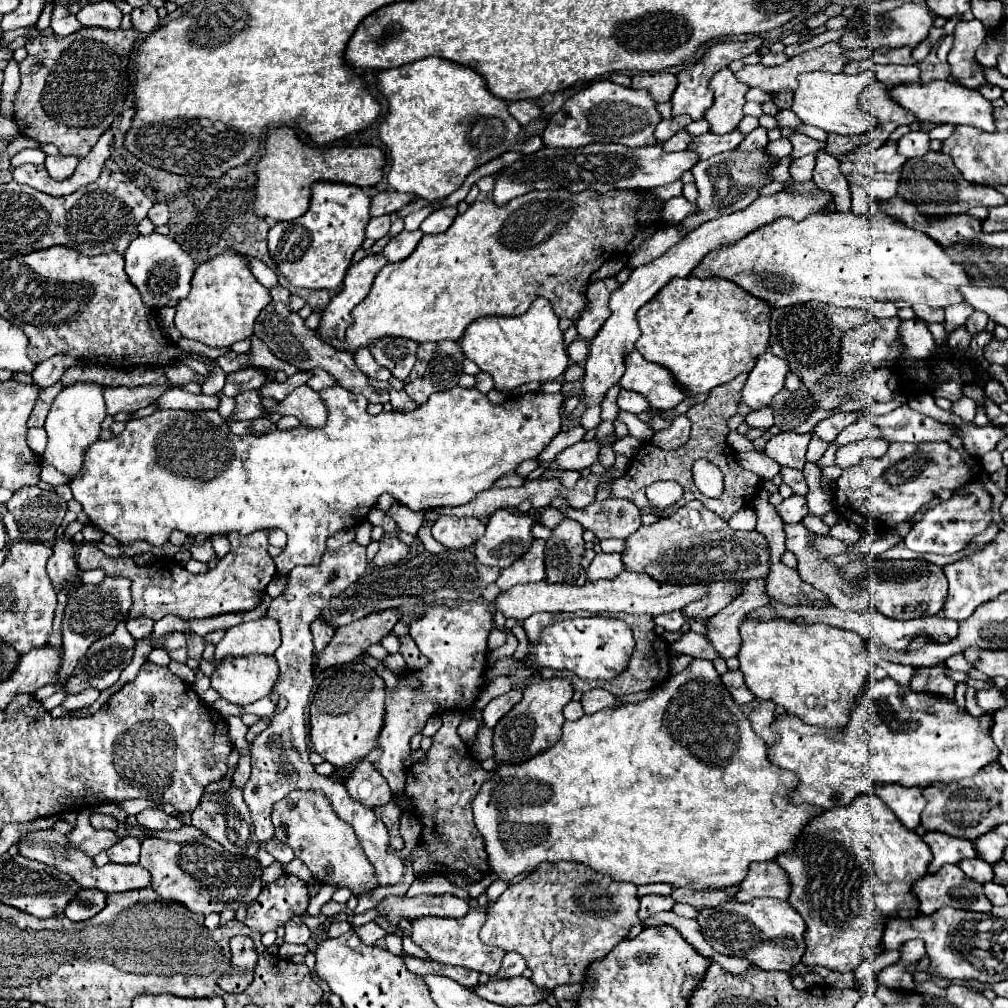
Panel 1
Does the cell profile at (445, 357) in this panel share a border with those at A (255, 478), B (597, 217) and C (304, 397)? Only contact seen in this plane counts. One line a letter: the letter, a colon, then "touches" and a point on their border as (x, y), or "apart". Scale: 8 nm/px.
A: touches (438, 391)
B: touches (449, 340)
C: apart

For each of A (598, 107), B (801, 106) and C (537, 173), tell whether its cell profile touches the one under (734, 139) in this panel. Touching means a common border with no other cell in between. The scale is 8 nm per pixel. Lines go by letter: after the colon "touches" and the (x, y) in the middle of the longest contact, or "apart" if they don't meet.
A: apart
B: apart
C: touches (694, 152)

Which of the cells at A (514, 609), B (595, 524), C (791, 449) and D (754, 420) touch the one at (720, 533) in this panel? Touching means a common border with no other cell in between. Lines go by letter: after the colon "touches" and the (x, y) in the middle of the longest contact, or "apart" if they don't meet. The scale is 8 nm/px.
A: touches (664, 581)
B: touches (633, 532)
C: apart
D: apart

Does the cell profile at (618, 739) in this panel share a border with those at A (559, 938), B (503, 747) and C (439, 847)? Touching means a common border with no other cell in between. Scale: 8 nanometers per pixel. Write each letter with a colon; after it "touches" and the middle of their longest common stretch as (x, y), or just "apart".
A: touches (588, 868)
B: touches (539, 750)
C: touches (475, 824)

